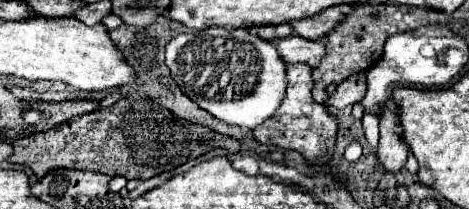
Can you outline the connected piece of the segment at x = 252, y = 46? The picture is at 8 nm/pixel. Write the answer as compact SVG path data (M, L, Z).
M209 27L203 31L191 31L173 37L165 47L165 65L171 69L171 77L181 87L181 91L193 99L201 109L209 111L219 121L237 127L259 127L263 125L281 105L287 87L287 63L279 59L275 45L267 39L261 39L251 29L225 29Z

